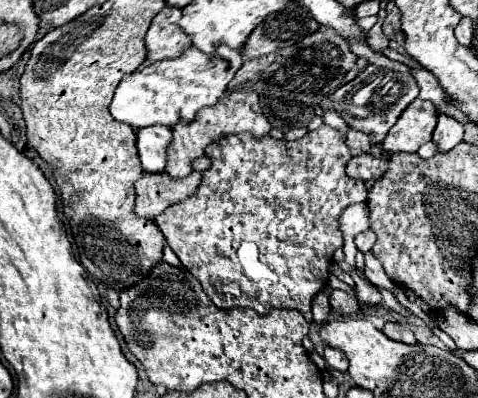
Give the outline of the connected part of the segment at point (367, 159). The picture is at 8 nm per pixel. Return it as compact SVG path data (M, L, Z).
M362 153L348 161L346 173L348 173L348 177L362 179L362 181L378 179L386 173L386 161L388 159L384 159L384 157L374 157L370 153Z

